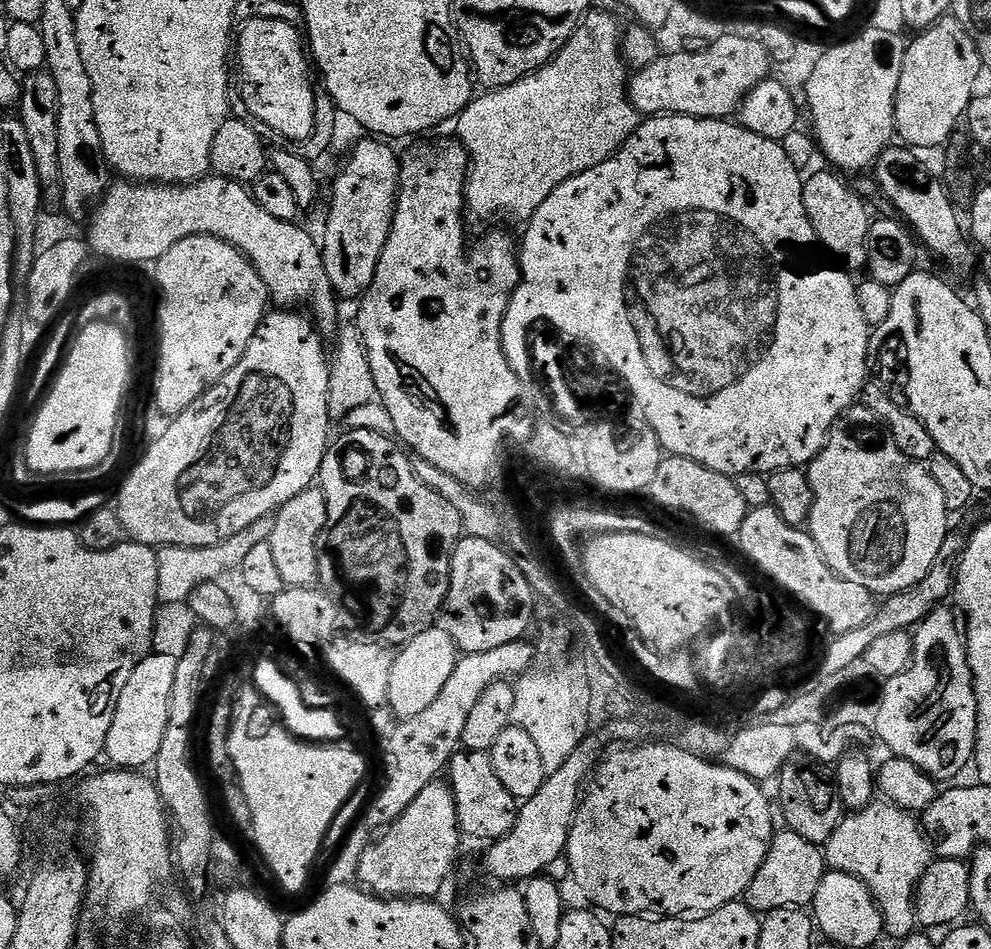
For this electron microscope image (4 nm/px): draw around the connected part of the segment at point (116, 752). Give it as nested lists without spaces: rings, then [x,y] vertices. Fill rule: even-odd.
[[[153,651],[136,667],[134,674],[130,674],[130,682],[126,682],[126,690],[122,690],[116,703],[114,722],[110,722],[110,734],[104,747],[107,759],[112,759],[117,769],[144,770],[147,764],[149,767],[155,761],[158,750],[162,747],[162,734],[166,734],[166,722],[170,718],[170,690],[174,690],[176,661],[174,657]]]

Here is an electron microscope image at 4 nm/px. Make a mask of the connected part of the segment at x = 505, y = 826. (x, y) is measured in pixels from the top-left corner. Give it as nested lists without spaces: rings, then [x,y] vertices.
[[[457,751],[446,769],[446,776],[454,794],[460,830],[465,837],[495,842],[510,834],[516,821],[518,801],[502,786],[502,782],[498,782],[489,753]]]

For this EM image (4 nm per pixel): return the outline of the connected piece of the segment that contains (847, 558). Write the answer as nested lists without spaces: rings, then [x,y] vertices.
[[[839,428],[827,437],[824,449],[806,468],[814,494],[807,531],[828,565],[842,578],[858,582],[858,586],[866,586],[866,590],[884,598],[903,594],[926,578],[930,566],[934,566],[934,558],[938,558],[938,550],[942,550],[942,542],[948,537],[950,513],[946,498],[942,498],[942,490],[938,490],[938,482],[934,482],[927,467],[906,458],[890,438],[883,444],[880,440],[868,441],[872,436],[868,428],[860,433]]]

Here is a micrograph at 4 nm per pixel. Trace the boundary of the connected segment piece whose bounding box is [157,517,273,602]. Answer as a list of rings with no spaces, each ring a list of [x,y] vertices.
[[[260,517],[230,539],[214,547],[188,548],[165,545],[157,551],[159,558],[159,594],[163,601],[187,601],[190,591],[205,580],[218,580],[222,574],[241,569],[247,554],[256,545],[267,543],[272,536],[273,524],[267,517]]]

